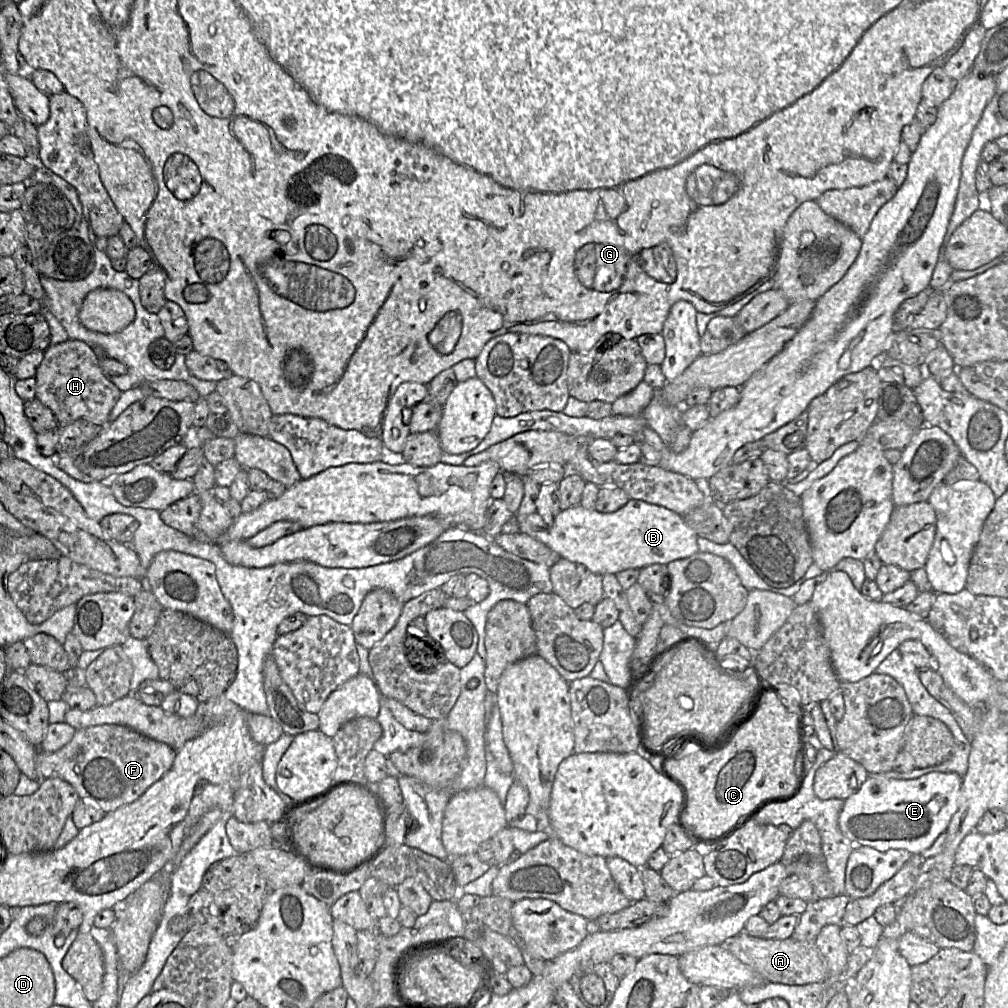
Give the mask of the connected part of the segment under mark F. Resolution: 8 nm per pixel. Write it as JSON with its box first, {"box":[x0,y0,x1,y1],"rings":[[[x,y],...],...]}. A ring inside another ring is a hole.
{"box":[36,724,177,813],"rings":[[[103,724],[76,730],[72,740],[55,752],[47,753],[39,750],[36,757],[36,770],[40,779],[60,778],[70,783],[80,799],[88,800],[108,813],[134,802],[162,778],[172,767],[176,752],[177,750],[169,745],[146,737],[126,726]]]}

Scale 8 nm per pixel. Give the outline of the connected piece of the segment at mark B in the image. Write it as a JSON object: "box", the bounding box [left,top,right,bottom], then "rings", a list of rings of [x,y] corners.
{"box":[505,499,699,575],"rings":[[[630,499],[623,507],[611,513],[601,513],[595,508],[586,509],[578,504],[561,510],[550,526],[543,521],[538,512],[534,512],[527,515],[524,520],[512,519],[505,532],[521,532],[535,538],[535,533],[539,530],[545,530],[544,544],[556,551],[561,558],[583,564],[591,572],[600,575],[617,574],[628,568],[641,569],[652,564],[667,565],[699,552],[698,535],[685,523],[681,514],[638,499]]]}

